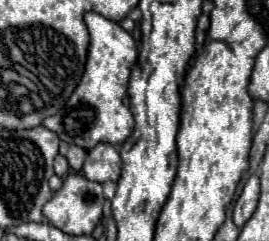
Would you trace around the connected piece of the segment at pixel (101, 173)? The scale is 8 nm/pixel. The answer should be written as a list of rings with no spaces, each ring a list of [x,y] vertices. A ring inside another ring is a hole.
[[[98,143],[86,155],[82,173],[98,183],[104,181],[118,181],[120,177],[120,155],[114,145]]]

